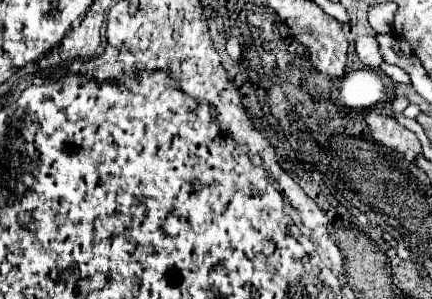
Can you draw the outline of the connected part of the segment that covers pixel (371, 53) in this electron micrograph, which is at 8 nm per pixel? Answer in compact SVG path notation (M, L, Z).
M361 36L361 38L355 40L355 48L357 48L359 60L361 60L365 66L377 68L377 66L383 62L375 38L371 38L371 36Z

